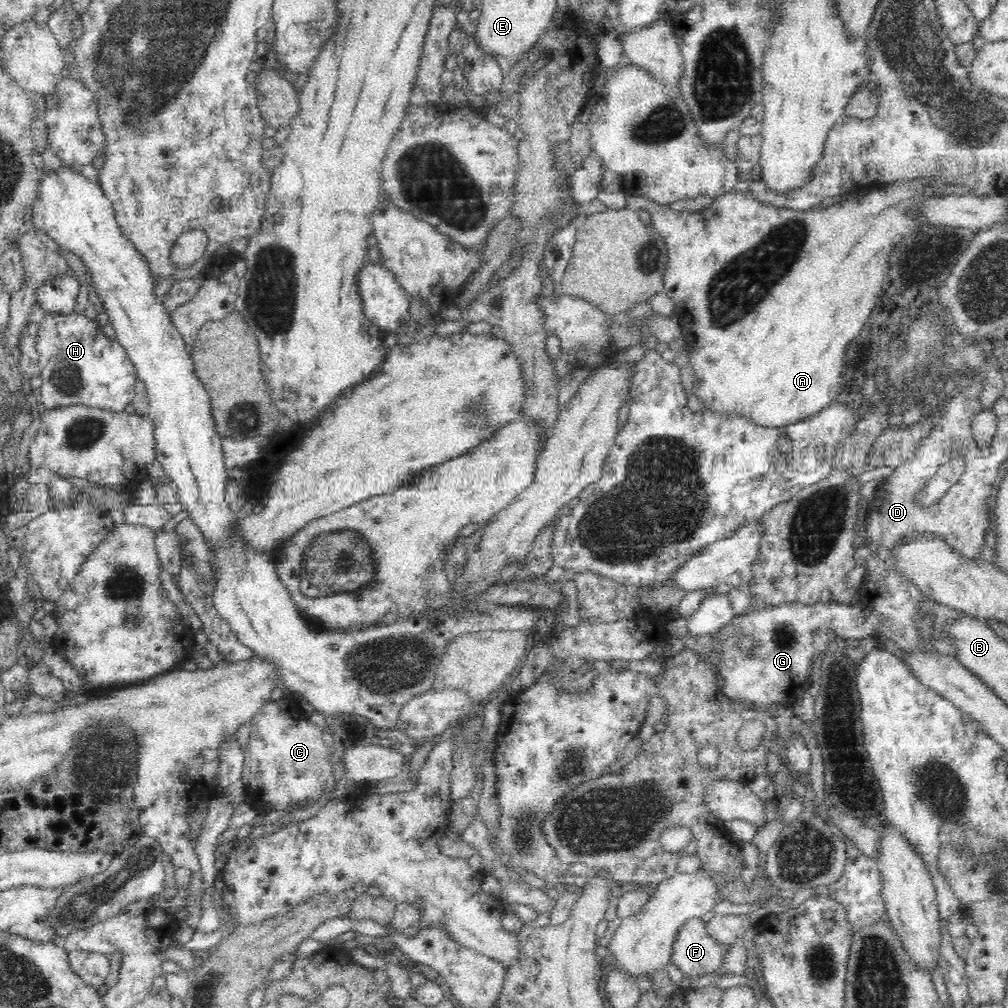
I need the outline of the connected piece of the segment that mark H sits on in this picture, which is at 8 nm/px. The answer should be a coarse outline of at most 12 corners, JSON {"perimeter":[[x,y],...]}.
{"perimeter":[[45,313],[35,347],[46,409],[121,412],[135,366],[101,319]]}

